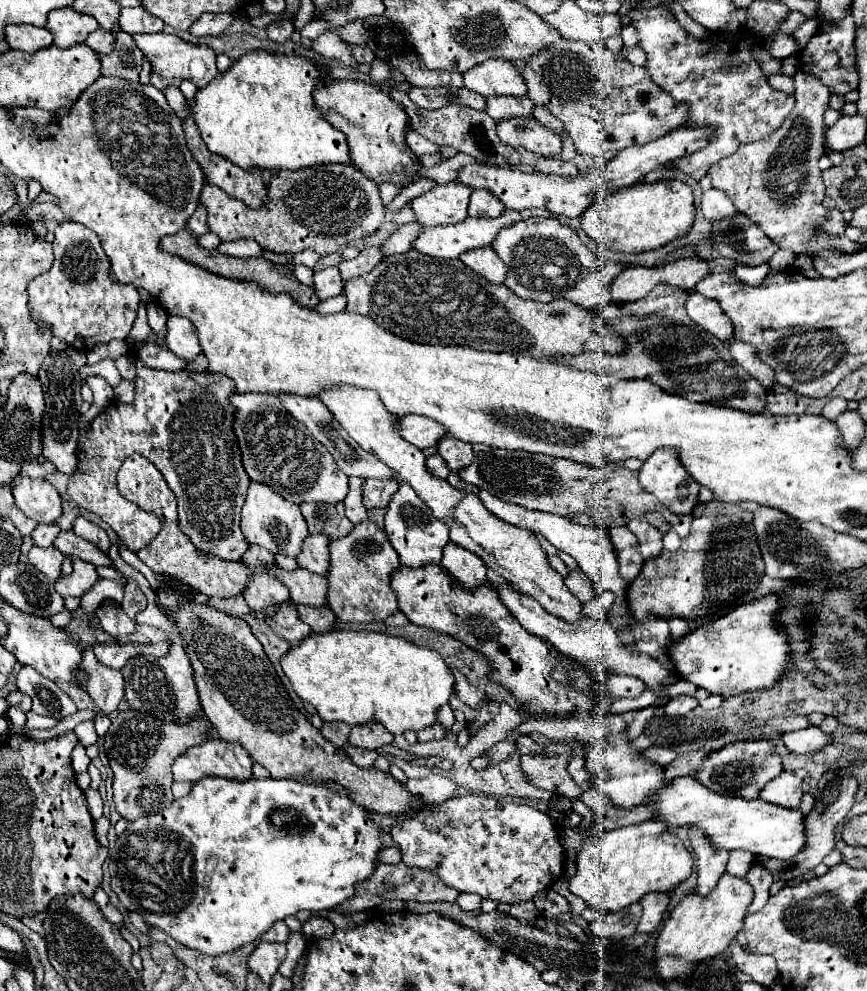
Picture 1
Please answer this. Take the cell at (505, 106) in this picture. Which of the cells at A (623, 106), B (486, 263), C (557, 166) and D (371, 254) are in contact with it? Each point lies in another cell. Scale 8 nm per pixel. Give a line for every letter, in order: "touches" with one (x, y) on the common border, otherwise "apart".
A: touches (531, 100)
B: apart
C: apart
D: apart

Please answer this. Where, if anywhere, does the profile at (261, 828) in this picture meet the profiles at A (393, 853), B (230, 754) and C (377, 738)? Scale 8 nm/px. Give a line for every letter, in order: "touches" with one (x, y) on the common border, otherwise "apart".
A: touches (380, 854)
B: touches (223, 777)
C: apart

